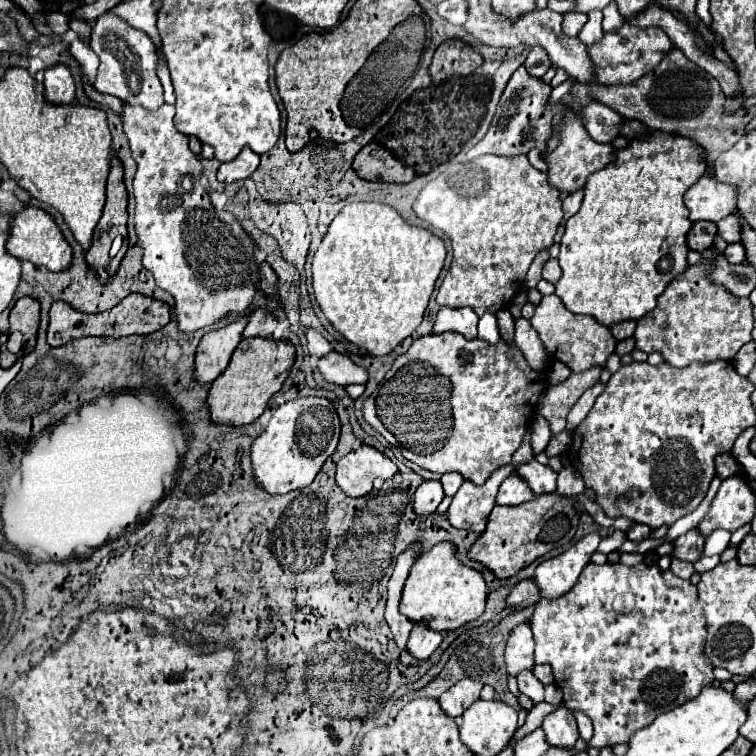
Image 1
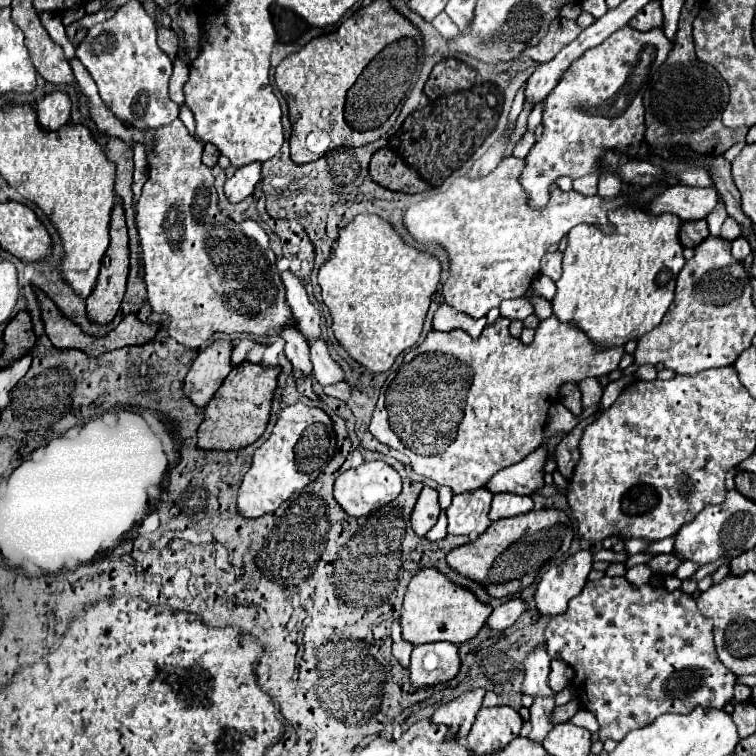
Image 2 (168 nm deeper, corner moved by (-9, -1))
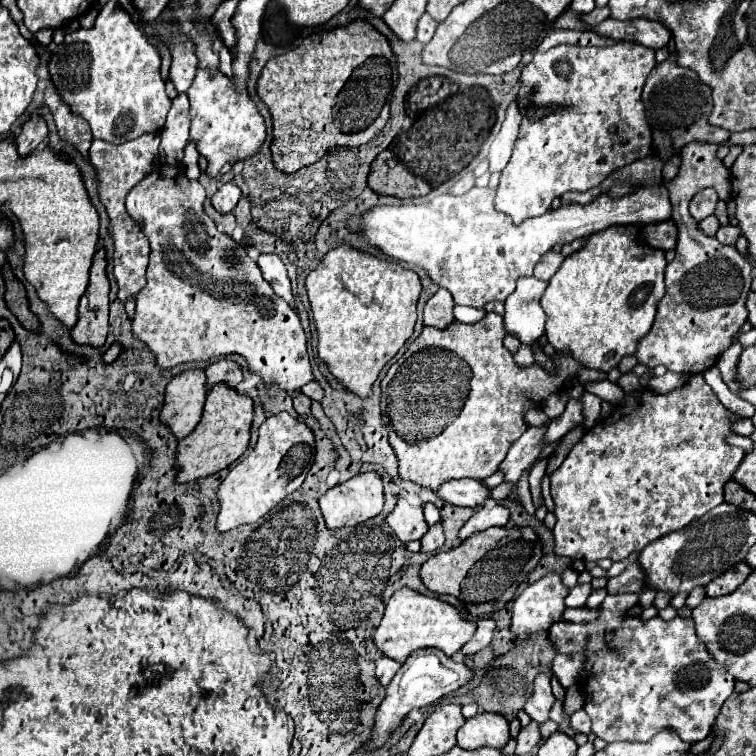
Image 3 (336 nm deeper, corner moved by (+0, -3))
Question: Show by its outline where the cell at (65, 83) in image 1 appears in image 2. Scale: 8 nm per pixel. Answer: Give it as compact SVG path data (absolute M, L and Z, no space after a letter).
M51 92L37 104L37 118L45 130L57 130L69 122L71 98L65 92Z

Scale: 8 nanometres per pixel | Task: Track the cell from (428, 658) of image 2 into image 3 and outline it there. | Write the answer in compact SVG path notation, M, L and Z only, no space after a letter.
M424 648L424 650L412 652L408 656L408 660L400 666L400 670L396 672L392 682L388 684L386 698L382 700L382 704L374 716L374 728L370 732L370 738L364 742L364 748L366 750L380 748L382 744L386 744L390 734L404 722L404 718L408 716L410 710L428 706L428 704L436 702L438 698L456 692L458 688L466 686L472 678L474 678L474 670L470 666L466 666L464 662L460 662L460 664L454 662L452 658L444 656L440 650Z

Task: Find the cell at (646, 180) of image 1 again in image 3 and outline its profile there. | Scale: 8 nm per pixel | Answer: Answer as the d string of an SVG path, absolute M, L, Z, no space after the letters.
M612 226L592 234L582 250L574 252L562 262L560 270L552 276L544 292L542 308L548 314L548 344L552 344L558 352L570 354L584 368L610 372L620 364L624 356L634 354L640 338L650 332L656 316L656 304L664 296L664 252L640 248L640 244L632 240L632 236L636 236L636 226Z

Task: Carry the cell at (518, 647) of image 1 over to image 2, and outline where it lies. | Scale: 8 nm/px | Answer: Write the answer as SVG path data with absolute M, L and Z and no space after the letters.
M535 646L523 666L525 666L525 678L523 678L523 686L521 690L525 694L531 694L531 696L551 696L553 692L549 690L547 686L547 676L549 676L549 654L545 650L545 646Z

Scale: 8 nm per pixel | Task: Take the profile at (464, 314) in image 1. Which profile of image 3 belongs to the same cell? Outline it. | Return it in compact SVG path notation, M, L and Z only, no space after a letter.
M438 288L438 292L426 302L424 308L424 324L434 328L446 328L454 322L452 318L452 306L454 300L446 288Z

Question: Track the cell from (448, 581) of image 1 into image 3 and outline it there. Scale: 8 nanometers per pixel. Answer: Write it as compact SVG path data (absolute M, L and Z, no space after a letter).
M402 588L392 594L386 604L386 612L382 616L380 626L376 628L372 640L382 656L388 656L396 662L404 662L418 648L438 648L446 656L454 656L476 632L474 620L464 620L460 612L436 598L428 598L410 588Z

